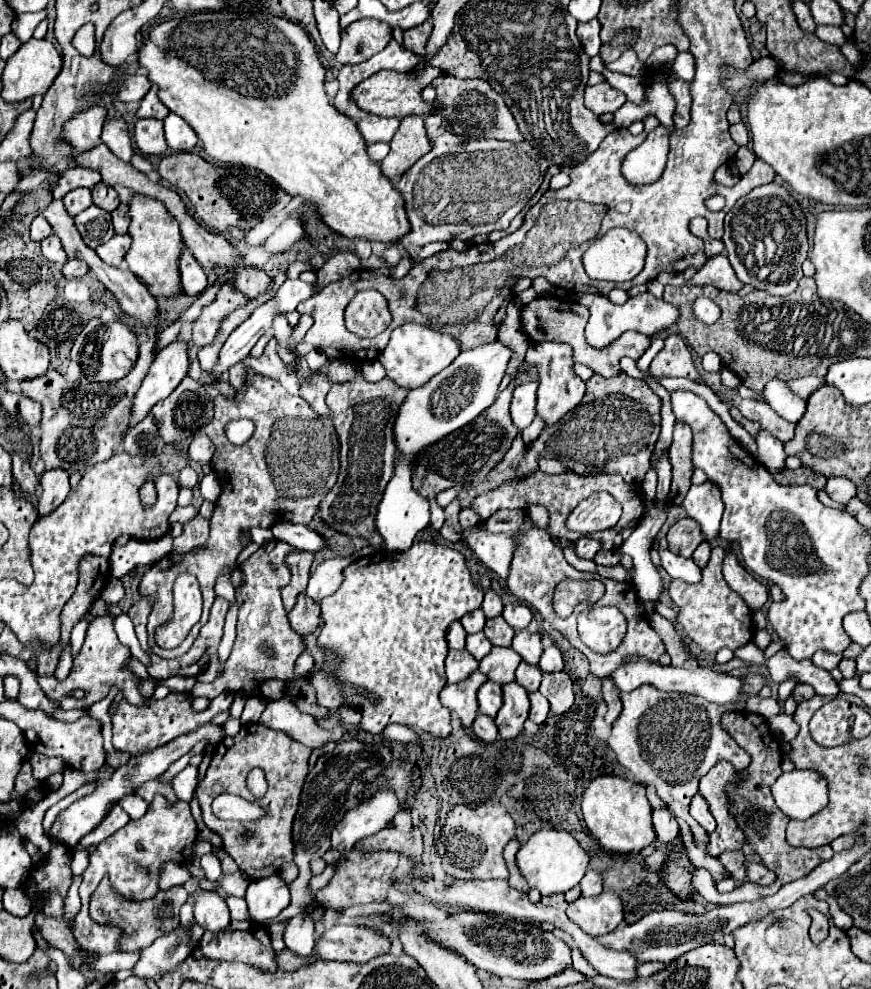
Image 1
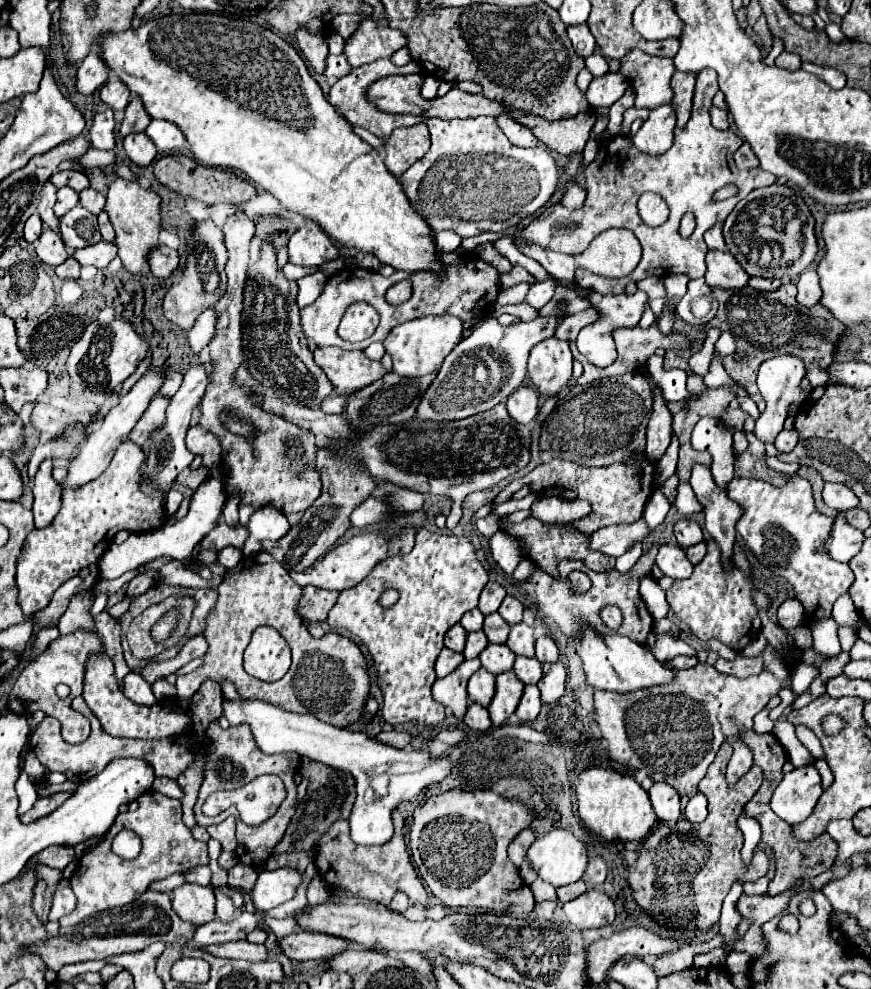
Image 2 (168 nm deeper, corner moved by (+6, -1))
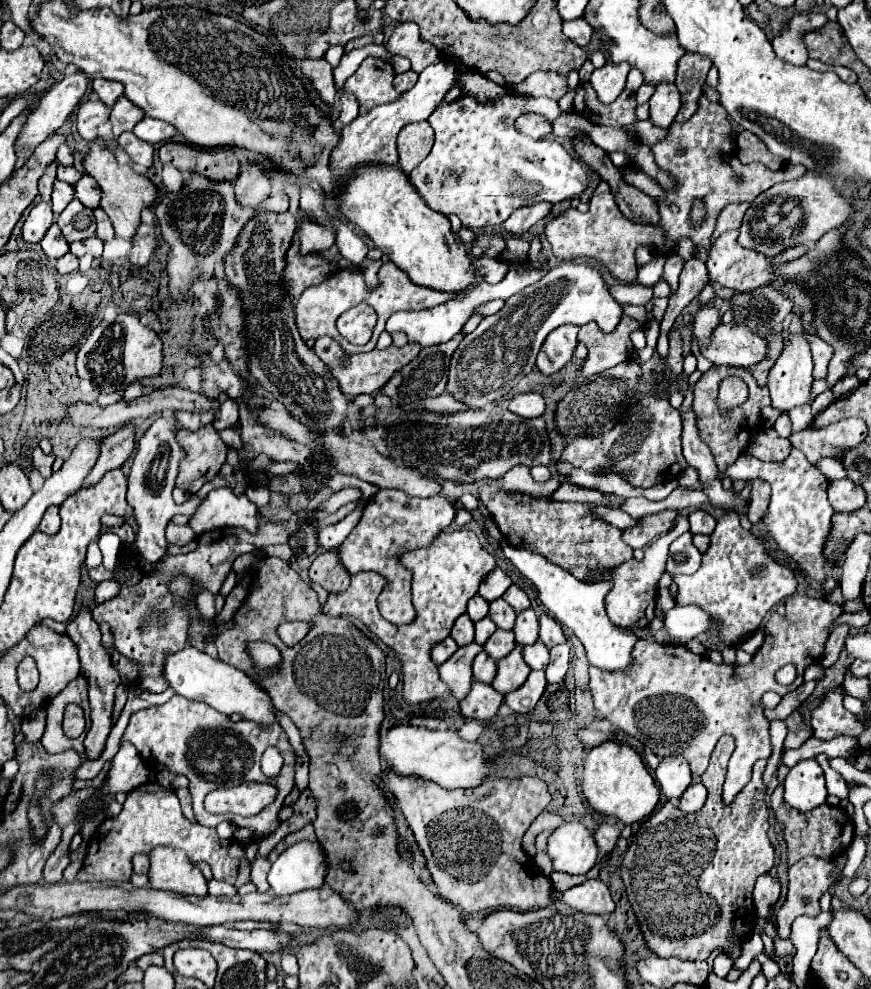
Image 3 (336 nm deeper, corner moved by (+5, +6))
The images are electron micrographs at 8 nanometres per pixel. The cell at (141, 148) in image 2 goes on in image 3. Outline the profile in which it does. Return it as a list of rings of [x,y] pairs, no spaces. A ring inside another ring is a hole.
[[[123,132],[119,138],[117,138],[119,146],[129,154],[129,158],[135,162],[135,164],[141,164],[145,168],[149,168],[153,164],[153,152],[155,148],[143,140],[139,140],[133,132]]]

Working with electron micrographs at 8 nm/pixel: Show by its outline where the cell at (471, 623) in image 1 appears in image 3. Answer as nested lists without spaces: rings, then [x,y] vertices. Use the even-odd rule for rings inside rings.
[[[479,594],[469,600],[469,604],[467,604],[467,614],[469,614],[469,618],[471,618],[473,622],[483,620],[483,618],[487,616],[487,612],[489,612],[489,602],[483,600]]]

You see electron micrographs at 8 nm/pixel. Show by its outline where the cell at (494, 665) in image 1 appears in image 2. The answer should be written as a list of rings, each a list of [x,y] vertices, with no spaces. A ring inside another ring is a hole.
[[[488,643],[488,647],[480,653],[482,667],[488,669],[490,673],[494,673],[494,675],[510,671],[514,657],[516,655],[506,645],[492,645],[492,643]]]

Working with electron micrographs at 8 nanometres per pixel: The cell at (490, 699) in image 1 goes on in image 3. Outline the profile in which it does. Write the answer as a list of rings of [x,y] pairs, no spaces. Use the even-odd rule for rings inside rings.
[[[481,652],[473,660],[473,680],[479,680],[483,684],[491,684],[495,680],[495,674],[497,674],[495,660],[491,660],[485,652]]]

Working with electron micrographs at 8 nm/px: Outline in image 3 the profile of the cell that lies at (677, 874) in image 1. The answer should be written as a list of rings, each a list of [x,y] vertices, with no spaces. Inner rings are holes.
[[[723,736],[713,754],[709,768],[703,774],[703,784],[709,790],[707,802],[699,812],[683,814],[679,808],[673,808],[673,802],[667,802],[661,810],[651,814],[641,822],[639,830],[629,838],[629,848],[623,856],[621,878],[627,888],[629,902],[637,914],[639,926],[643,930],[647,946],[665,958],[707,958],[711,950],[717,946],[735,946],[735,942],[743,942],[745,936],[753,928],[753,900],[751,888],[759,874],[767,874],[773,866],[775,852],[767,838],[767,816],[769,806],[765,804],[765,790],[761,784],[761,774],[765,770],[767,760],[757,760],[753,766],[751,782],[735,796],[731,804],[725,804],[721,798],[723,780],[727,774],[727,760],[733,752],[733,738]],[[749,804],[757,804],[755,814],[749,812]],[[733,934],[733,944],[727,944],[727,936]]]

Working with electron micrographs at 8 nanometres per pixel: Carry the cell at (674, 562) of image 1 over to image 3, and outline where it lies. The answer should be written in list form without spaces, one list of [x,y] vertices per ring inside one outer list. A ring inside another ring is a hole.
[[[691,532],[679,536],[669,548],[669,574],[693,574],[701,566],[701,554],[691,542]]]

